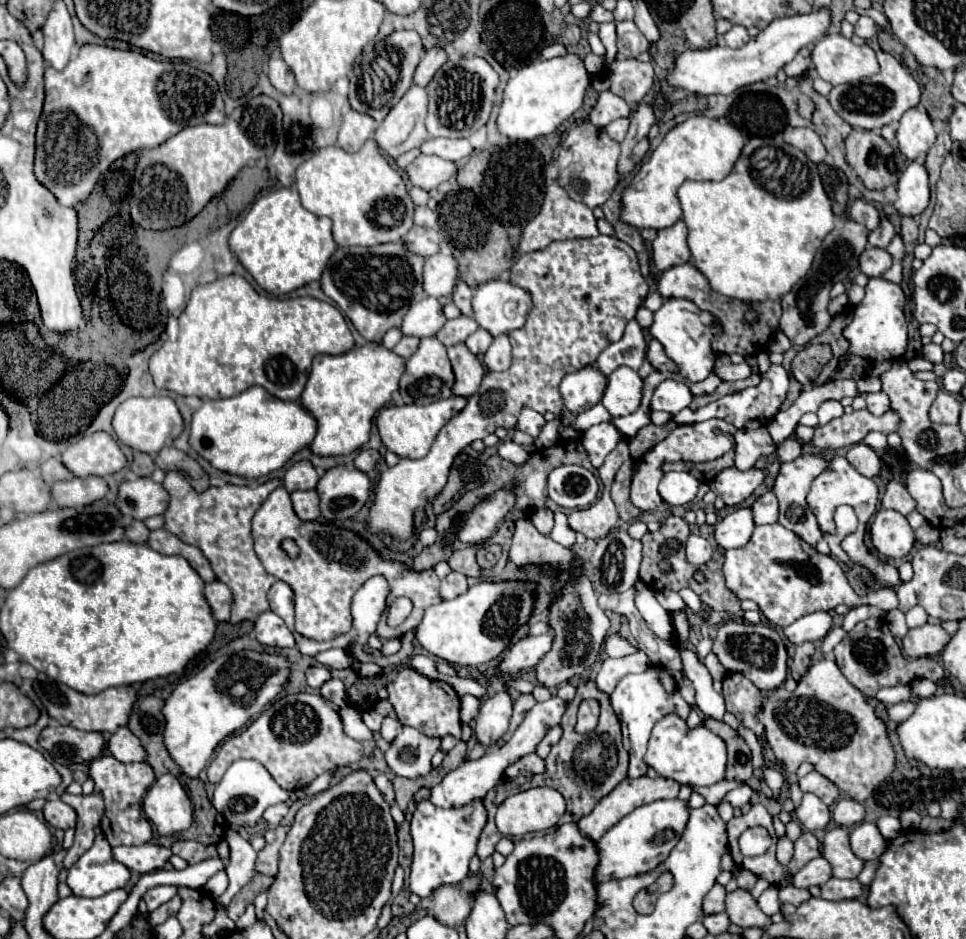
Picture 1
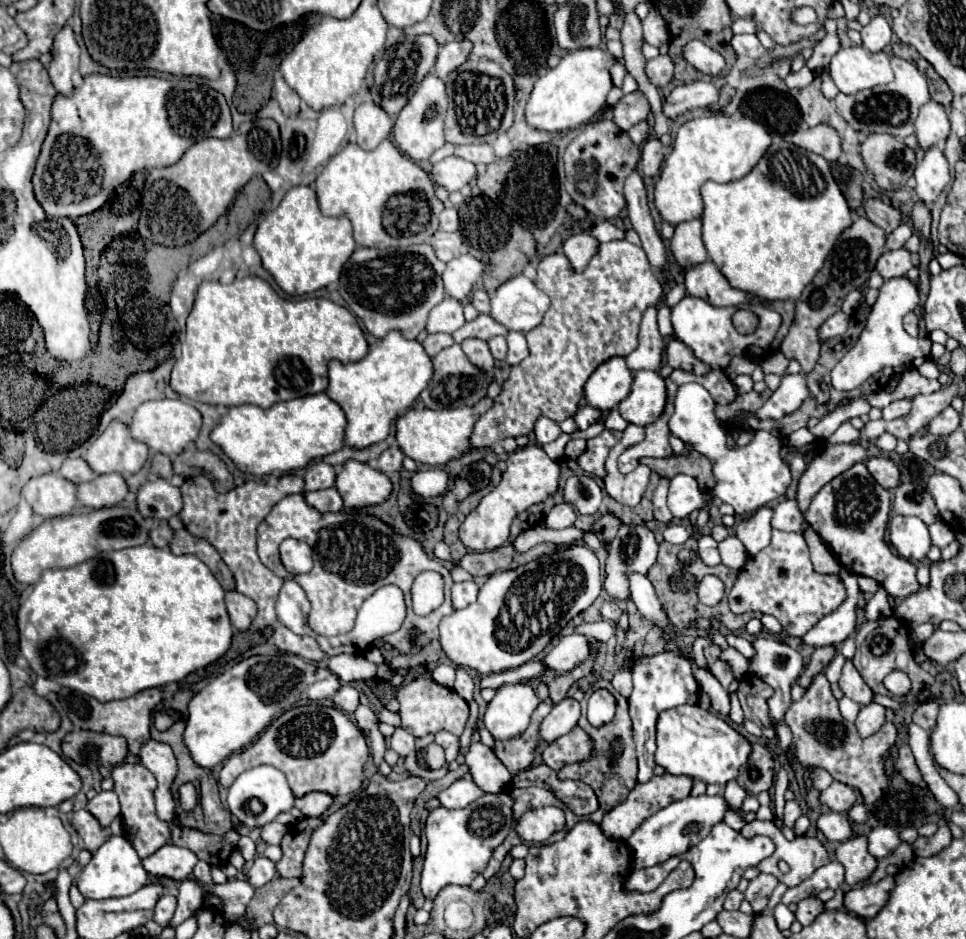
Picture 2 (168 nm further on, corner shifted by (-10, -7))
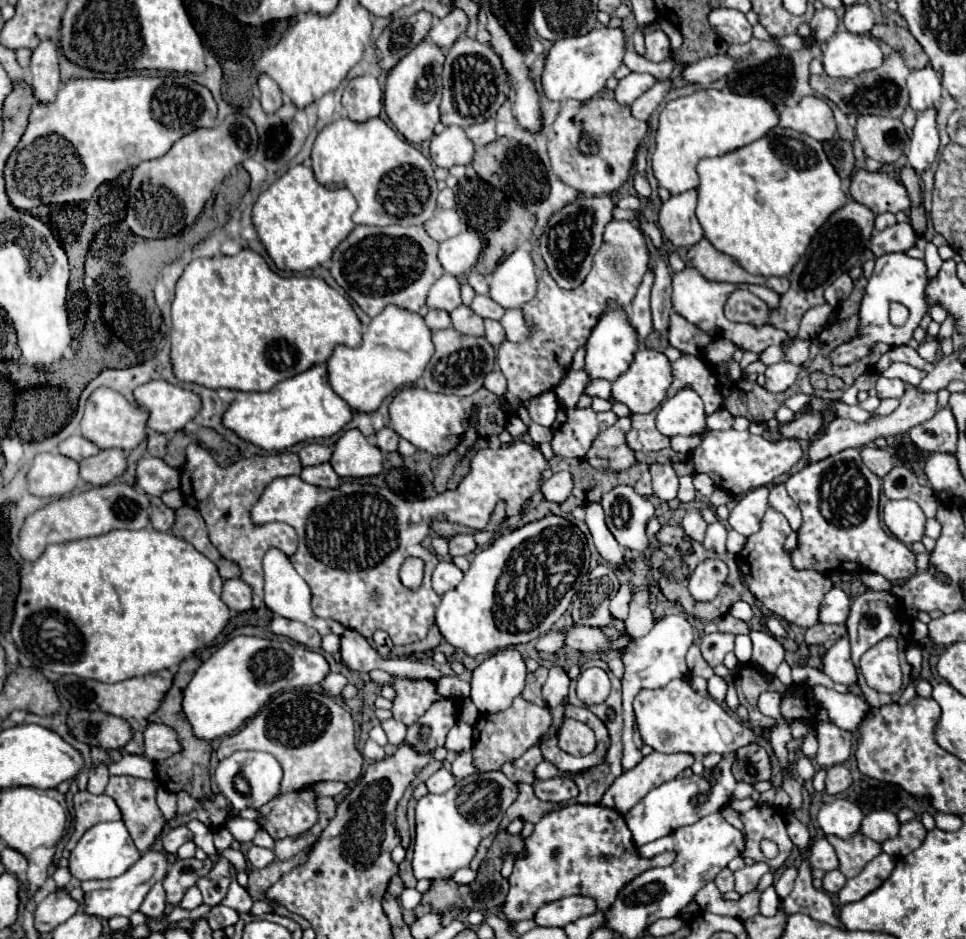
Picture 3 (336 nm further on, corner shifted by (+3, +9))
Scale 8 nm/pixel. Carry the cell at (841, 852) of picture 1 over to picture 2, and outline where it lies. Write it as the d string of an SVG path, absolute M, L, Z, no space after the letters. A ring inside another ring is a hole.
M866 836L838 844L836 860L846 868L846 884L850 886L868 880L878 866L878 860L868 852Z

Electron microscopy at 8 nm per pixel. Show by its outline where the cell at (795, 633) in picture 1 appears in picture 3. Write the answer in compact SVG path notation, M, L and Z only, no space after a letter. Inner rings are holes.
M833 586L823 596L823 604L819 606L819 622L821 624L843 624L849 616L849 606L851 606L849 596L839 586Z

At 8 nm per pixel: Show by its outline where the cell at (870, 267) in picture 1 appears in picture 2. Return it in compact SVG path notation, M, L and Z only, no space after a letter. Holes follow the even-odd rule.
M898 248L898 250L886 250L878 264L876 270L878 274L888 280L888 278L896 278L896 276L904 276L910 268L912 268L912 254L906 248Z

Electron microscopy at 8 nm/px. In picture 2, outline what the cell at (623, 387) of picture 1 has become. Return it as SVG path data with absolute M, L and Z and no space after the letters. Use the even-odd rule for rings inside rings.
M638 370L634 384L626 400L618 404L624 420L636 426L648 426L656 422L666 406L666 382L660 372Z

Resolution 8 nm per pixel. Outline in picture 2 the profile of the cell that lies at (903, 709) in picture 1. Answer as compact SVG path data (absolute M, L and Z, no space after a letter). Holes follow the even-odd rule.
M926 700L926 702L922 702L916 710L914 710L914 716L912 716L912 720L918 724L918 726L922 726L924 730L932 730L934 726L936 726L936 718L938 718L938 702L934 702L934 700Z

